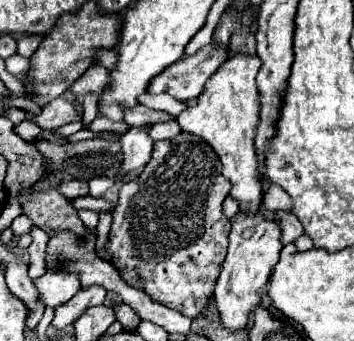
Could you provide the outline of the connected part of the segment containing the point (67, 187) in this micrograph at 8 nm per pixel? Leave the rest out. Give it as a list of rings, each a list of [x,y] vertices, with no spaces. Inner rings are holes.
[[[70,180],[70,182],[62,182],[60,184],[60,194],[64,194],[68,200],[74,200],[78,196],[86,196],[88,194],[88,184],[80,182],[80,180]]]

